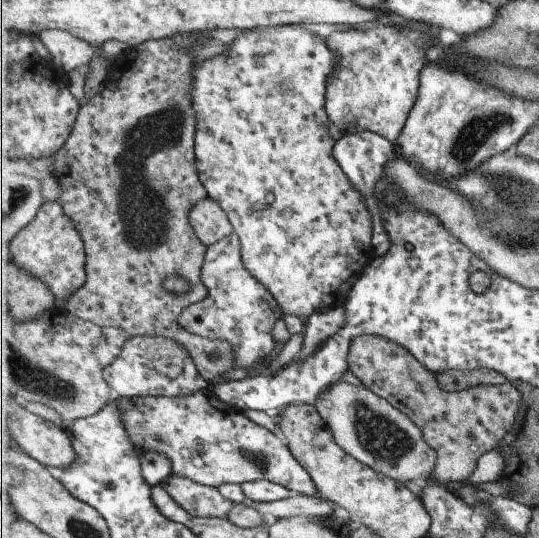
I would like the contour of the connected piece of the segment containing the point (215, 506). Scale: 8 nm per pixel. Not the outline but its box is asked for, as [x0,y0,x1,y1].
[164,474,236,518]

